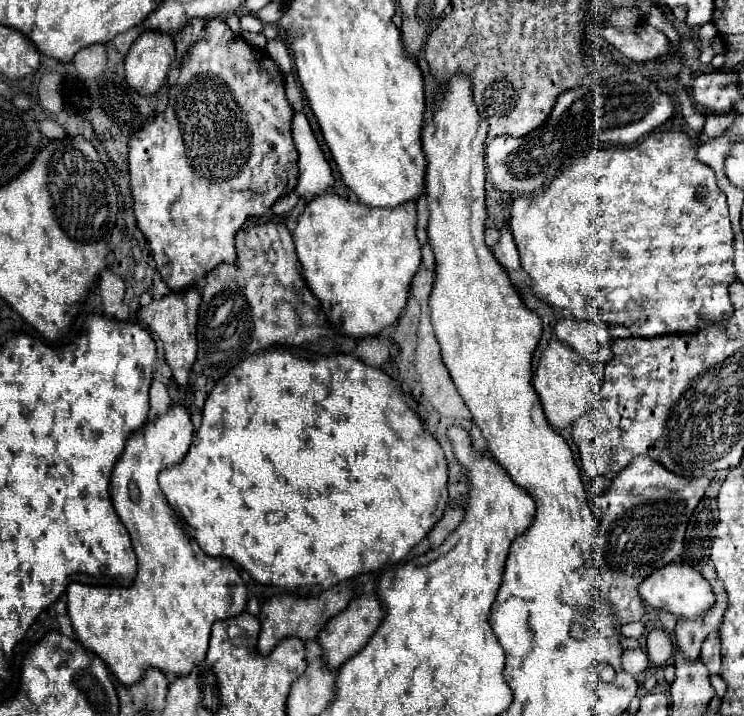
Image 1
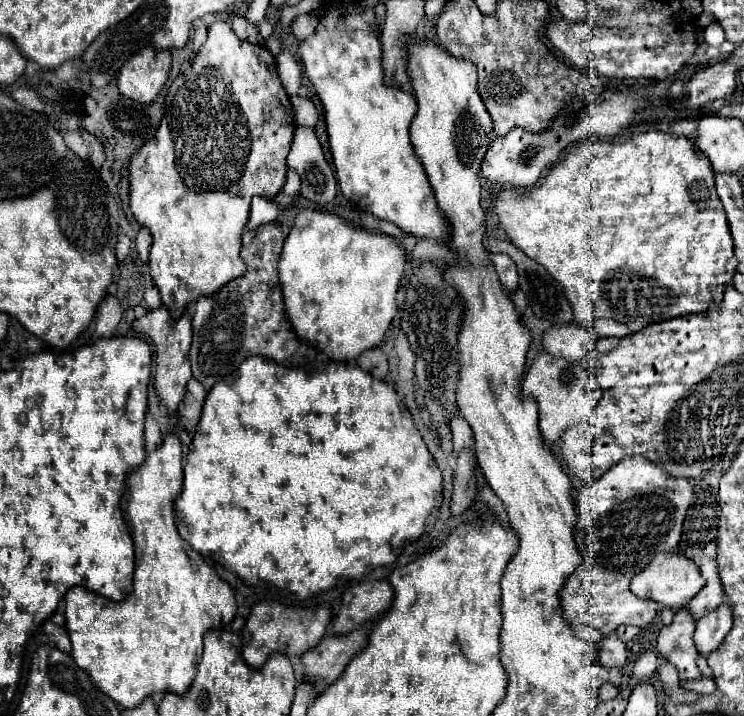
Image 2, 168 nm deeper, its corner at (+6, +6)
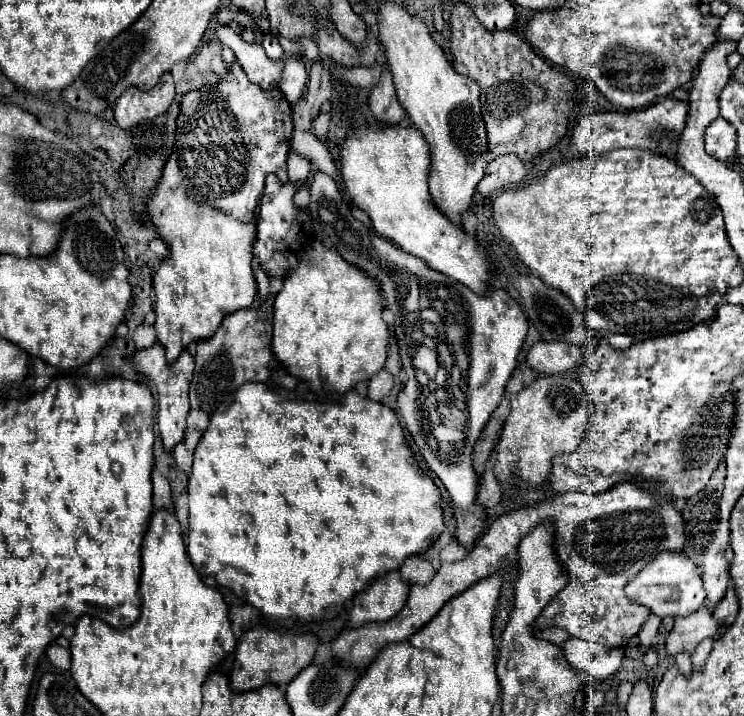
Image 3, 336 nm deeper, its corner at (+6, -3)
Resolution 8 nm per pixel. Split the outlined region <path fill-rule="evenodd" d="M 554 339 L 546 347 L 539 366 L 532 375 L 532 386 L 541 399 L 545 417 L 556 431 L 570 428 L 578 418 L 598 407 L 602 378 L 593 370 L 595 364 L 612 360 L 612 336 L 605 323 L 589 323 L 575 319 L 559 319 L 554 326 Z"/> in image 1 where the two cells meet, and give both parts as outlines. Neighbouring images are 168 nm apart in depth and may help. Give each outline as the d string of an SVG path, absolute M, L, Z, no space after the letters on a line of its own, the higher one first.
M559 319L554 326L554 339L583 356L589 365L607 364L612 360L612 336L605 323L589 323L575 319Z
M557 339L550 340L539 360L539 366L532 375L532 386L541 399L545 417L556 431L570 428L578 418L598 407L602 390L602 378L595 374L583 356Z

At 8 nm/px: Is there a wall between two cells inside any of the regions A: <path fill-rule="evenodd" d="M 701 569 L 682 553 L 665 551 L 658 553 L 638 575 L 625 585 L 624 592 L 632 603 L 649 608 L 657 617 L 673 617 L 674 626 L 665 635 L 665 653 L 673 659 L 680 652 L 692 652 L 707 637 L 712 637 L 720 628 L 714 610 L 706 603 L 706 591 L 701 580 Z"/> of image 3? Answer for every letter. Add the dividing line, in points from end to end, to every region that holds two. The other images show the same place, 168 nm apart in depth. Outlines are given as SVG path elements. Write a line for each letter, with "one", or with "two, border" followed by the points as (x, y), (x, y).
A: two, border (705, 603), (693, 612), (674, 618)

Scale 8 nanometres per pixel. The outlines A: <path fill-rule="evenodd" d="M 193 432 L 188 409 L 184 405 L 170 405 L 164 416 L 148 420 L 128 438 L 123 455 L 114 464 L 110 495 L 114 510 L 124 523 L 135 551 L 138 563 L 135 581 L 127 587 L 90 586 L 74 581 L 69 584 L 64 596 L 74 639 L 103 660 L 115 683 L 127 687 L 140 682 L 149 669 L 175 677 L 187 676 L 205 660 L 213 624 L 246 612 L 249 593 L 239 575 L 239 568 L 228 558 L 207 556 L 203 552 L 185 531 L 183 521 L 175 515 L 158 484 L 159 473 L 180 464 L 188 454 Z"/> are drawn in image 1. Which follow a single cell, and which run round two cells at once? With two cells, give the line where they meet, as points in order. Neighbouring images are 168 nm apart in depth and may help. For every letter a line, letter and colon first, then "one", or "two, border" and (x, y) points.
A: one

